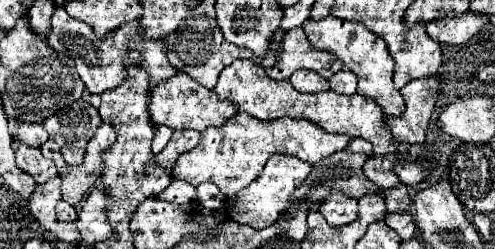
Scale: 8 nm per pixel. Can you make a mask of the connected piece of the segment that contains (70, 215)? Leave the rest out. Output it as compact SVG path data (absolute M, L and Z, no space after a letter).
M66 201L58 203L56 213L58 213L58 221L76 221L76 209L72 205L68 205Z

